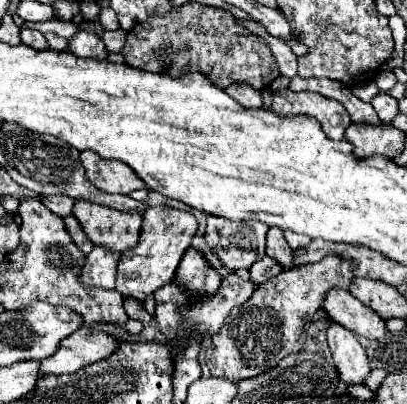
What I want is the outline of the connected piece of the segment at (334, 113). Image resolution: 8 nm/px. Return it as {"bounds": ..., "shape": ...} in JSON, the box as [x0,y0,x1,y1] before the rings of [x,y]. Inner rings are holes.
{"bounds":[272,89,350,141],"shape":[[[282,89],[278,93],[272,93],[272,99],[274,99],[272,111],[278,117],[290,117],[290,115],[316,117],[330,139],[334,141],[344,139],[344,129],[350,125],[350,119],[338,117],[338,105],[332,103],[328,97],[312,91],[294,93],[290,89]],[[328,129],[334,129],[334,131],[328,131]]]}

